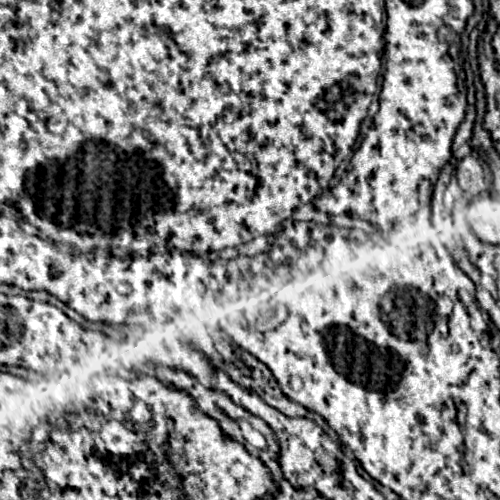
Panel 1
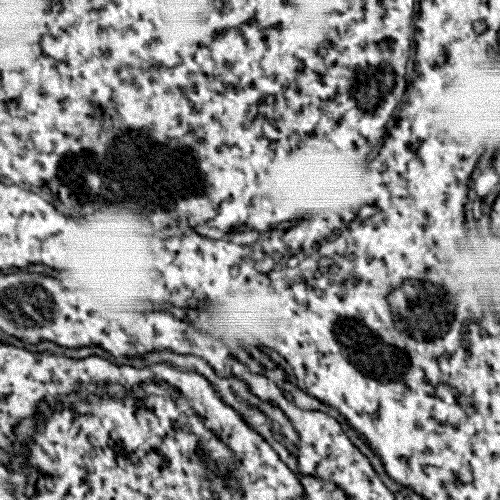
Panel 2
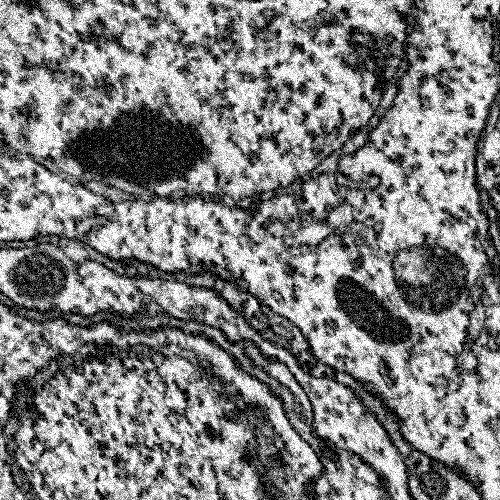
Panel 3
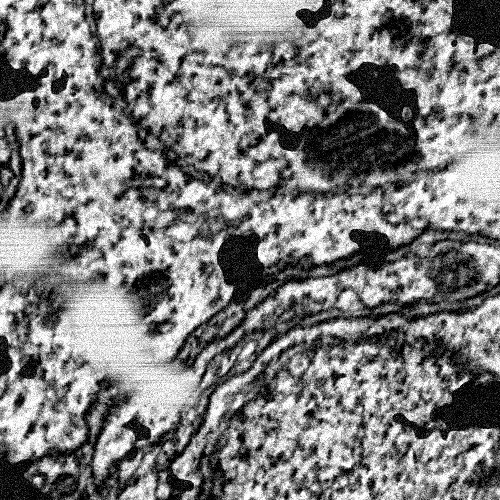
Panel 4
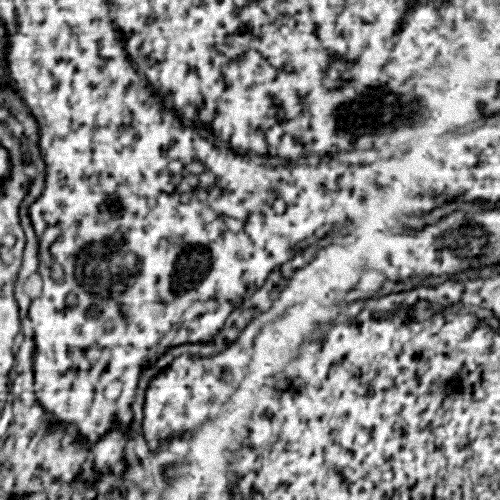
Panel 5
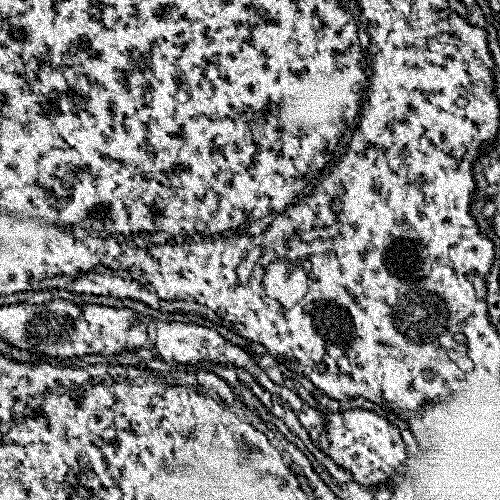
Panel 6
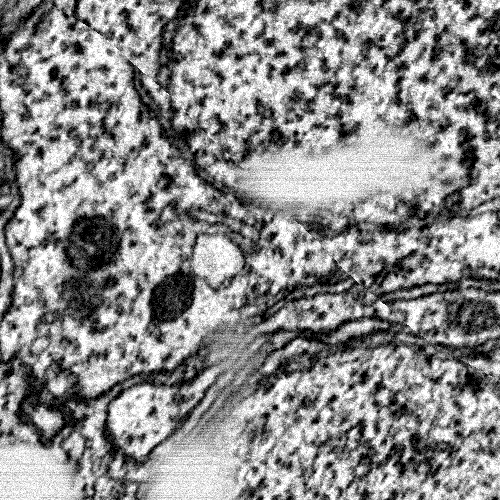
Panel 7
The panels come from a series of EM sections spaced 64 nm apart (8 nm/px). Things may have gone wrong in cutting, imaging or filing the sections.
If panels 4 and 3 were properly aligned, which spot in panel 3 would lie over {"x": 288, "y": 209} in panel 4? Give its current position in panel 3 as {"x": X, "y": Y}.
{"x": 211, "y": 209}

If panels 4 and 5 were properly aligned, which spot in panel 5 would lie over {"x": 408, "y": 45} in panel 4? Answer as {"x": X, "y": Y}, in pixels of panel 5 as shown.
{"x": 426, "y": 7}

